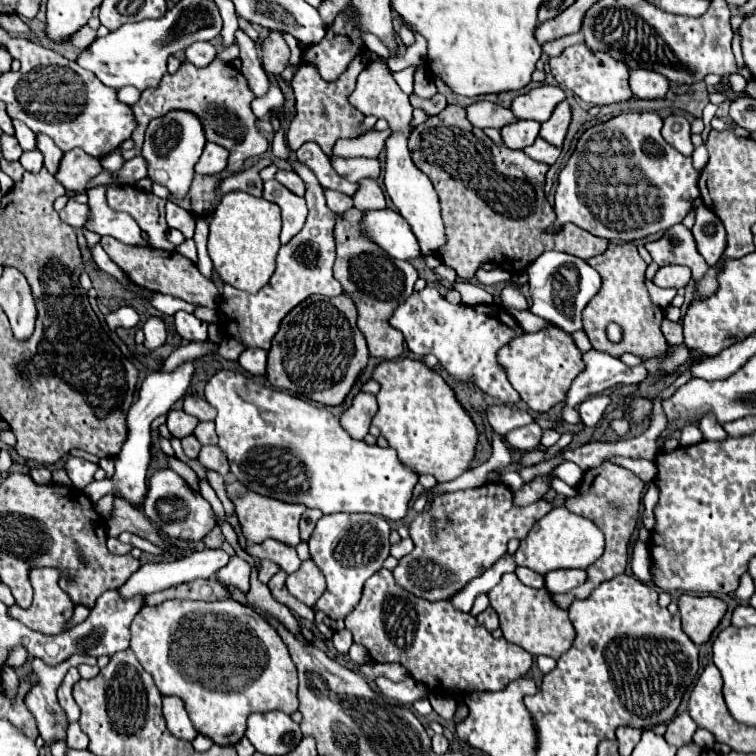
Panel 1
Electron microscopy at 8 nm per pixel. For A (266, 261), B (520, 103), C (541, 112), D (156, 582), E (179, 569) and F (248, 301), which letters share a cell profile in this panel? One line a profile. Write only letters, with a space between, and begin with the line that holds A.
A
B C
D E
F

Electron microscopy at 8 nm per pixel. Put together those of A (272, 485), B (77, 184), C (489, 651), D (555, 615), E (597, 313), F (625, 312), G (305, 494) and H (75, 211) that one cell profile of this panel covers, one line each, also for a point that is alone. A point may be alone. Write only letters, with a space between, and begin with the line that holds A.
A G
B
C
D
E F
H

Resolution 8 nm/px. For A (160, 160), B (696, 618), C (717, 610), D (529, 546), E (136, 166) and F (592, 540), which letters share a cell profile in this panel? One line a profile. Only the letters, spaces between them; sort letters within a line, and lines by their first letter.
A
B C
D F
E

